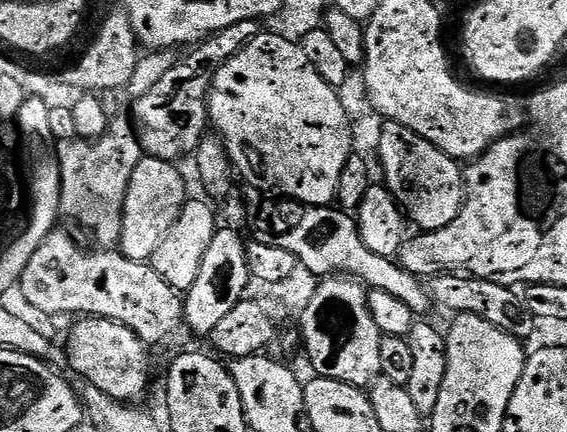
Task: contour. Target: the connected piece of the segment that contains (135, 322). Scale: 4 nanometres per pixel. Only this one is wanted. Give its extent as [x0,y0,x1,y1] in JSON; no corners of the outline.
[21,230,184,346]

